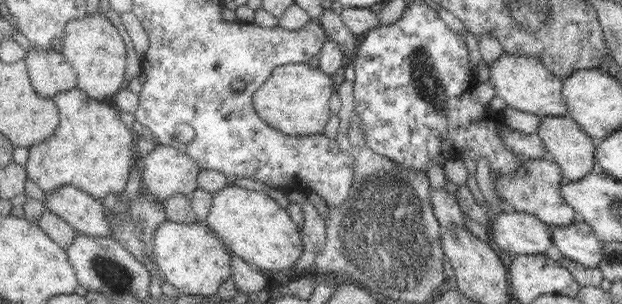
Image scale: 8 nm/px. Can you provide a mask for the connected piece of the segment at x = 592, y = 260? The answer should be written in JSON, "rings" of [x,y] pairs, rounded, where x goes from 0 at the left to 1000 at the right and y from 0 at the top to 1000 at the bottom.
{"rings":[[[932,724],[910,743],[892,743],[886,757],[887,799],[904,842],[947,882],[961,882],[968,865],[971,803],[952,747]]]}

